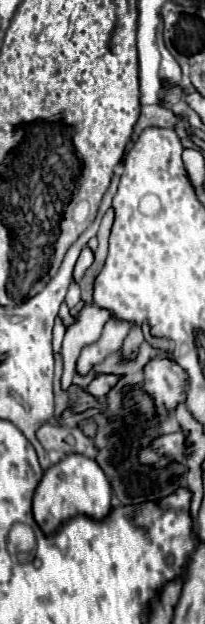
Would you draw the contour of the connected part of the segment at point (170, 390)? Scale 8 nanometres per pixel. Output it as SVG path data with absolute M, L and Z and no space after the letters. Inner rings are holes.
M155 358L145 366L145 390L155 398L157 406L177 408L185 398L187 376L185 372L167 358Z

